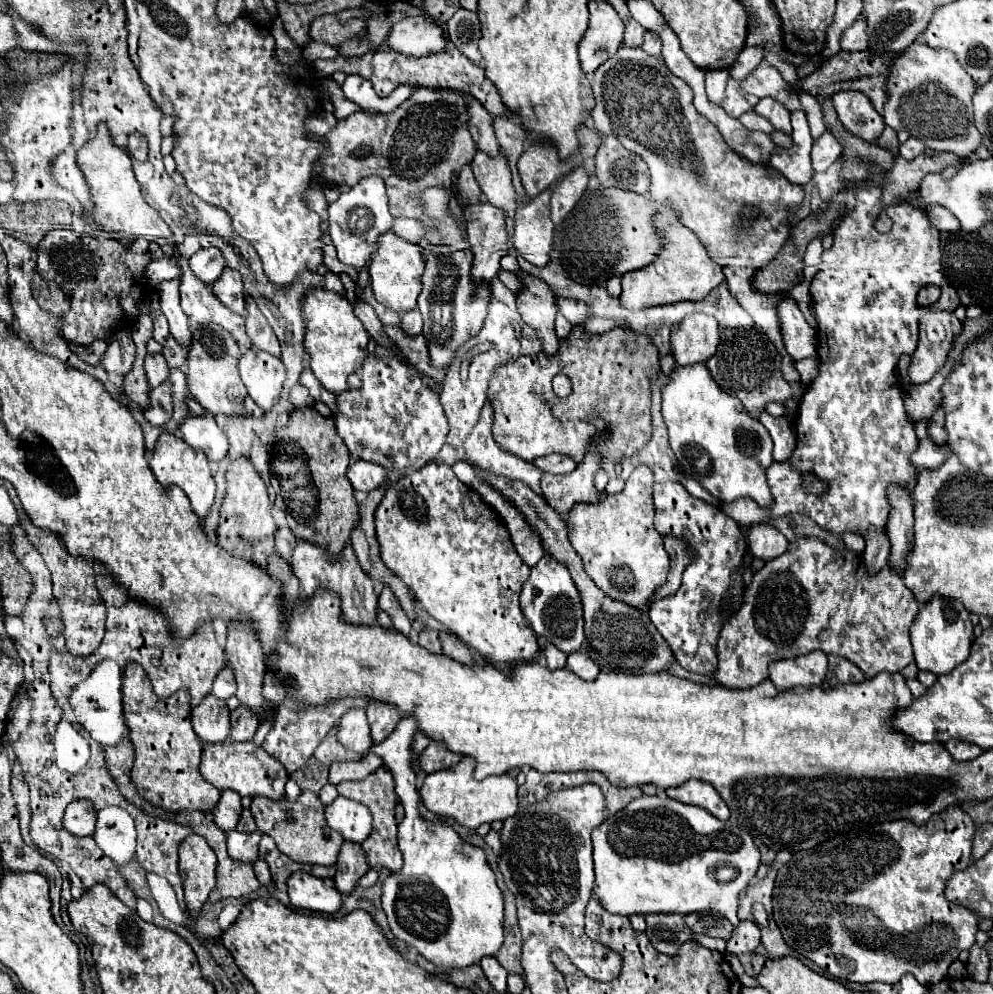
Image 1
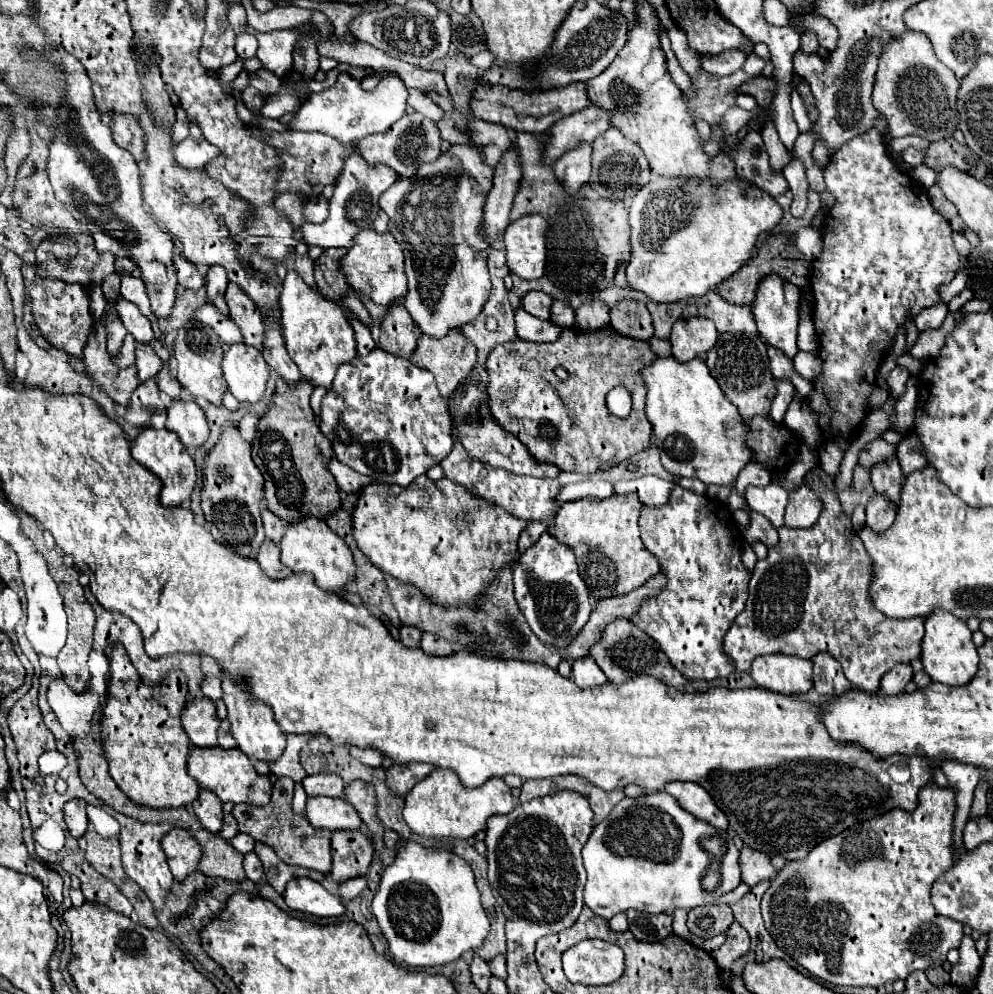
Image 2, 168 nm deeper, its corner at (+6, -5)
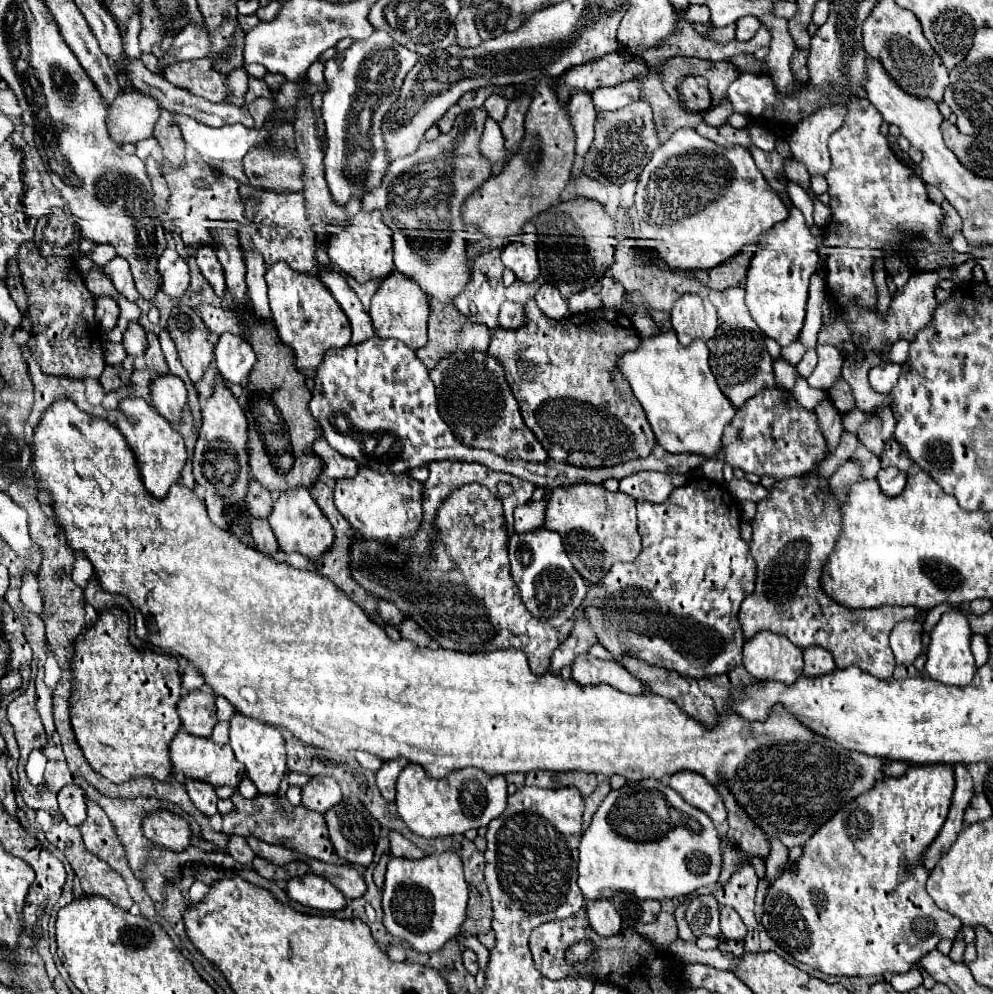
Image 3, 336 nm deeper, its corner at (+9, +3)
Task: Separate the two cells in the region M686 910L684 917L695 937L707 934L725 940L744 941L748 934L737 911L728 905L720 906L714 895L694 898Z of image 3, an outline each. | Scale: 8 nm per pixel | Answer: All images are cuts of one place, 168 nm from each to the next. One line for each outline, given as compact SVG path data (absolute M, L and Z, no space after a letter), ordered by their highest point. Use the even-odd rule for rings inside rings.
M714 895L699 896L691 900L685 912L685 920L691 927L691 930L695 937L703 936L720 936L720 904L716 902Z
M720 906L720 936L725 940L744 941L748 929L731 906Z

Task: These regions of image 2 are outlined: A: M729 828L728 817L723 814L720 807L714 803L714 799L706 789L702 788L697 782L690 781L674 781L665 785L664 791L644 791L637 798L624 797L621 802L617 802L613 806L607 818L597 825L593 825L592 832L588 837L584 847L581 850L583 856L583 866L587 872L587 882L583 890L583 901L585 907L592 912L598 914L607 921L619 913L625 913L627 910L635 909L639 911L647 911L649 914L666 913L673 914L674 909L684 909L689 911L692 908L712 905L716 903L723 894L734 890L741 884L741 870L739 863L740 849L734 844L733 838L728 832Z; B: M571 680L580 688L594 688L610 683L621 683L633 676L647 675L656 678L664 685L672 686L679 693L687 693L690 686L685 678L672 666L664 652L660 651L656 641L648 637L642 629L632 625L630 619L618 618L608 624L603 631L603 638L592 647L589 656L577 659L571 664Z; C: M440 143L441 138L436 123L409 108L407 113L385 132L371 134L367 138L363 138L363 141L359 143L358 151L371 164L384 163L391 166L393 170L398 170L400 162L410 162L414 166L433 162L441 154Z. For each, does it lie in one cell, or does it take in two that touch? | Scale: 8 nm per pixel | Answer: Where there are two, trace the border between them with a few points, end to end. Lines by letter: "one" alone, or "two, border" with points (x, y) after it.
A: two, border (664, 791), (667, 791), (680, 806), (693, 816), (725, 830)
B: two, border (588, 656), (599, 668), (609, 680)
C: one

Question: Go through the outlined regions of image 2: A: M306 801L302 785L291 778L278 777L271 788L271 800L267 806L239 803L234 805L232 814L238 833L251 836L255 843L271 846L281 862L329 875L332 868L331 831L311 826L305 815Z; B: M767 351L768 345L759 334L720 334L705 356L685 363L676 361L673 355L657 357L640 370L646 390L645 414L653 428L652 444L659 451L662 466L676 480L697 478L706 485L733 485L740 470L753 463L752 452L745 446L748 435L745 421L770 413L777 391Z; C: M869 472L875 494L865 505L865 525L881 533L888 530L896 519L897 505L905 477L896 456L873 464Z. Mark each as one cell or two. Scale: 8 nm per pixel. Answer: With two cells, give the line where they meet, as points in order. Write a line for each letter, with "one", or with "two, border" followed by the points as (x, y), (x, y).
A: two, border (295, 783), (293, 785), (290, 805), (294, 811), (304, 815)
B: two, border (704, 356), (705, 365), (710, 375), (719, 385), (723, 395), (745, 420)
C: two, border (875, 493), (885, 494), (896, 505)

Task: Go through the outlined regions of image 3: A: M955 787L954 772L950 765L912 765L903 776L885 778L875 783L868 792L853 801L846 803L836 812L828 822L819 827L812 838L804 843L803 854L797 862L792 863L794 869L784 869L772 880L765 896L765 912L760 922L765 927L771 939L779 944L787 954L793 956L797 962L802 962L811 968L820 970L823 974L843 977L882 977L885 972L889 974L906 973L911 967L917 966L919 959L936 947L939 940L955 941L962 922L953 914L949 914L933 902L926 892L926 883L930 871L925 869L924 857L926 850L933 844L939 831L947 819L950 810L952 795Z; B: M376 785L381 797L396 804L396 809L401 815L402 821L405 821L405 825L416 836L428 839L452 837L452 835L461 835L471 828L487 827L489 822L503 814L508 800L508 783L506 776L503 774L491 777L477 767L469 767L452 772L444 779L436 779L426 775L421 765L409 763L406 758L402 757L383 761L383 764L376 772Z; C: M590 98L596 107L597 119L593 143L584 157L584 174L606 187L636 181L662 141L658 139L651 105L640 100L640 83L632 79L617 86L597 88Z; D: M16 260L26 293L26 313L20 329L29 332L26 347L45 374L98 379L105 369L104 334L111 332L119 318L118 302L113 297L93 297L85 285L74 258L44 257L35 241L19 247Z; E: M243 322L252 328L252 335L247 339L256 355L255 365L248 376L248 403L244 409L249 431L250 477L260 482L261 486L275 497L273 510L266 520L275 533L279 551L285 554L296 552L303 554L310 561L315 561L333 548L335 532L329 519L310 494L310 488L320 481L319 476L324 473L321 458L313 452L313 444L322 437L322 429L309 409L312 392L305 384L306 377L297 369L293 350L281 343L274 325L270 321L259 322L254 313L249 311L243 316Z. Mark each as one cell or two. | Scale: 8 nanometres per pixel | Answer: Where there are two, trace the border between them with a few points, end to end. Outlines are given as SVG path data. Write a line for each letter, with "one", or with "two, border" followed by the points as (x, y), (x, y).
A: one
B: two, border (410, 763), (398, 774), (395, 784), (394, 801)
C: two, border (639, 99), (637, 98), (619, 109), (599, 111), (597, 113)
D: two, border (96, 297), (94, 299), (93, 315), (104, 333)
E: two, border (309, 489), (304, 486), (294, 486), (291, 489), (284, 490), (275, 498)

